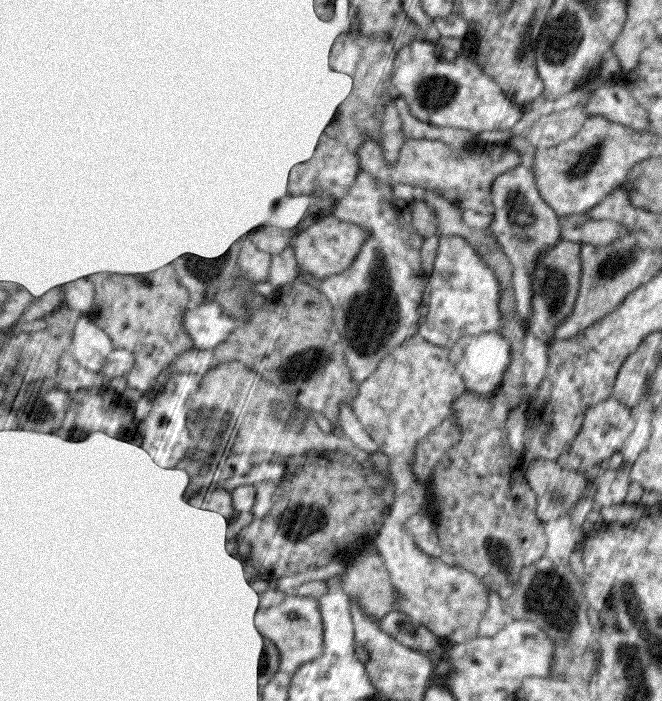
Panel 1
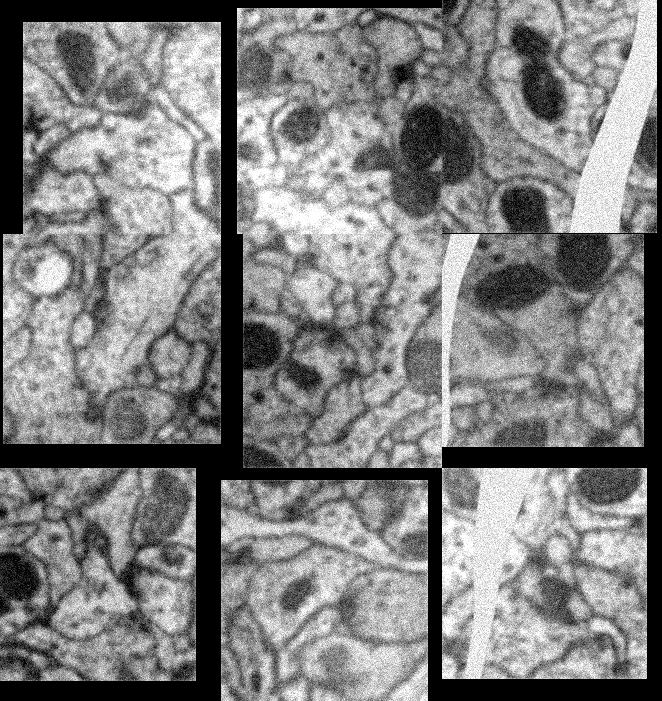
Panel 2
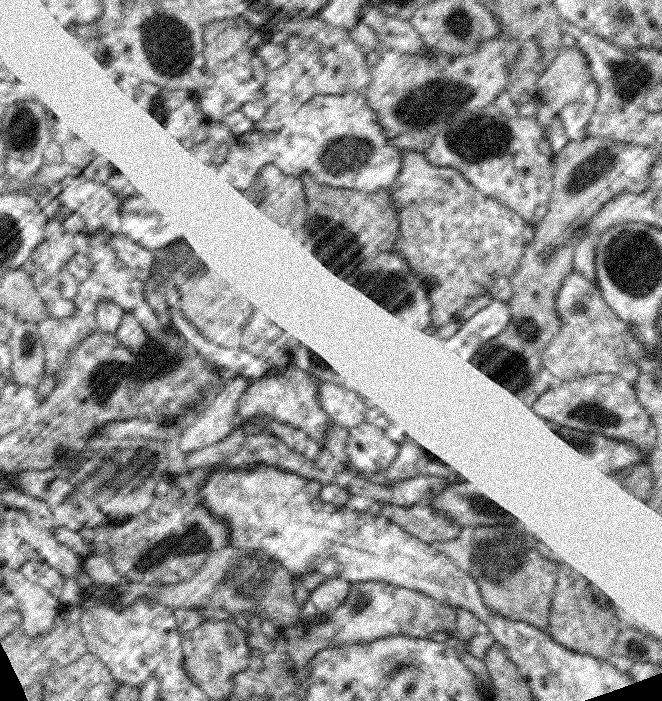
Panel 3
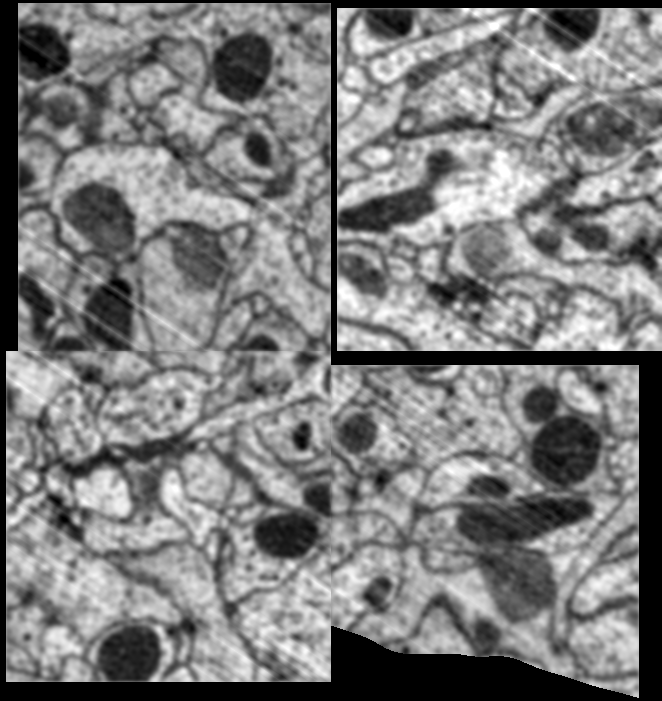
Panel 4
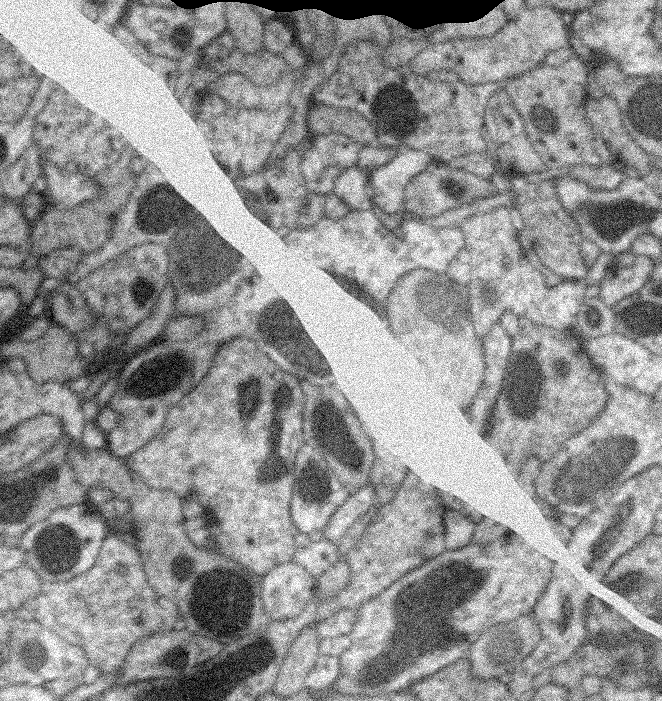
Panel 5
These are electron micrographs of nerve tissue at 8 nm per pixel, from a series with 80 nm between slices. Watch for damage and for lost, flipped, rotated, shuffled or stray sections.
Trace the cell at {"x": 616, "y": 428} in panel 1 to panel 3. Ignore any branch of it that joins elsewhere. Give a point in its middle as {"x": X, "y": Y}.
{"x": 330, "y": 596}

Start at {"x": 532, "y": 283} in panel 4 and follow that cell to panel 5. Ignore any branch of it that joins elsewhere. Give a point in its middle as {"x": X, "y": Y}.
{"x": 627, "y": 664}

